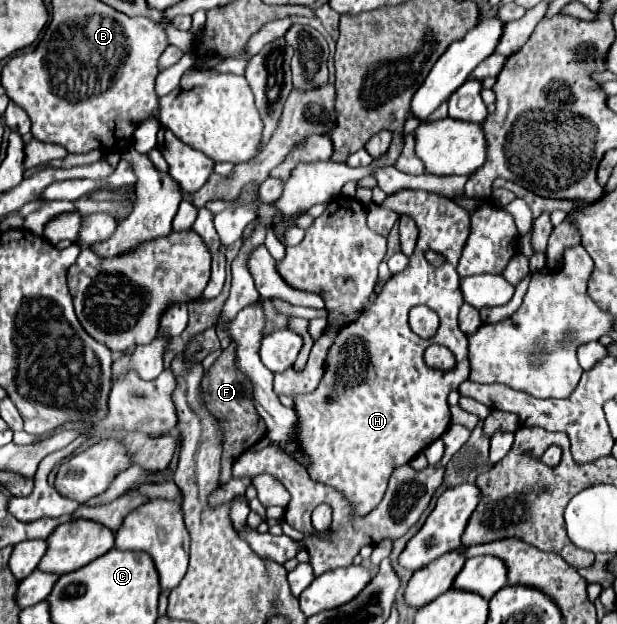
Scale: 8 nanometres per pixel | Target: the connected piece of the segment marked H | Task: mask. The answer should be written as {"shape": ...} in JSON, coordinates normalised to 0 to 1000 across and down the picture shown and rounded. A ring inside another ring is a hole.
{"shape":[[[648,304],[629,314],[619,330],[645,340],[647,346],[653,343],[668,346],[681,369],[677,391],[665,413],[665,423],[655,436],[639,439],[626,452],[622,465],[613,471],[606,487],[600,487],[577,516],[558,522],[548,532],[532,564],[528,596],[519,619],[506,631],[480,635],[480,663],[486,667],[486,708],[489,721],[502,731],[506,740],[499,747],[499,760],[509,769],[558,788],[580,827],[593,827],[606,811],[616,808],[629,779],[629,766],[645,747],[661,744],[674,728],[681,728],[694,712],[700,712],[723,692],[733,670],[726,651],[726,631],[739,625],[762,599],[759,561],[755,561],[759,545],[755,535],[742,526],[742,497],[752,487],[752,481],[749,468],[742,465],[746,442],[739,436],[739,423],[759,385],[759,369],[762,369],[759,340],[746,333],[739,324],[723,321],[720,314],[687,304]],[[690,401],[720,410],[720,423],[713,429],[703,429],[687,413]],[[677,487],[690,487],[713,506],[713,526],[707,538],[697,545],[681,542],[661,522],[661,500]],[[697,551],[723,554],[736,567],[739,587],[733,593],[703,593],[690,587],[687,561]]]}

